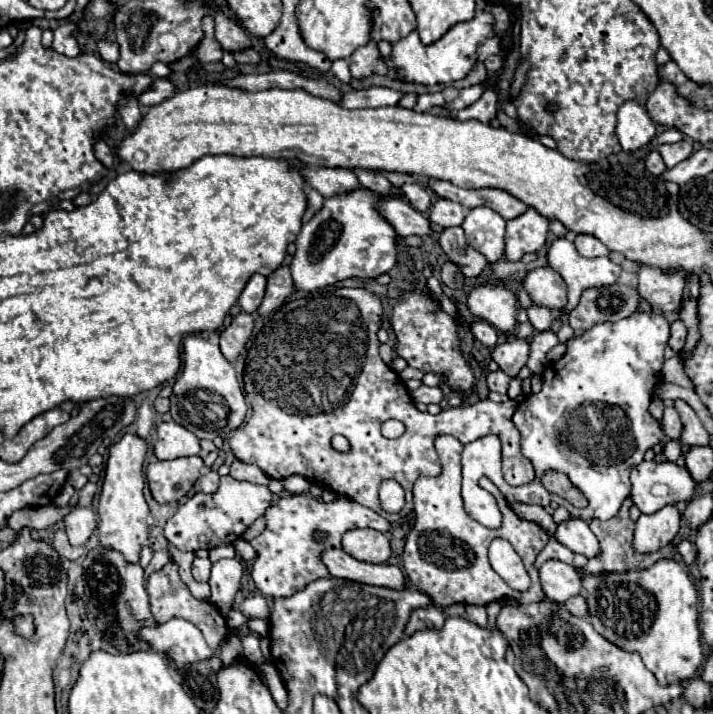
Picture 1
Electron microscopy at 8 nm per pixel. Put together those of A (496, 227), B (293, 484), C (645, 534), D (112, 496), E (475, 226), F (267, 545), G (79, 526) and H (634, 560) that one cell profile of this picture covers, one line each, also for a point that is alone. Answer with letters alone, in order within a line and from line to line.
A E
B
C
D
F
G
H

